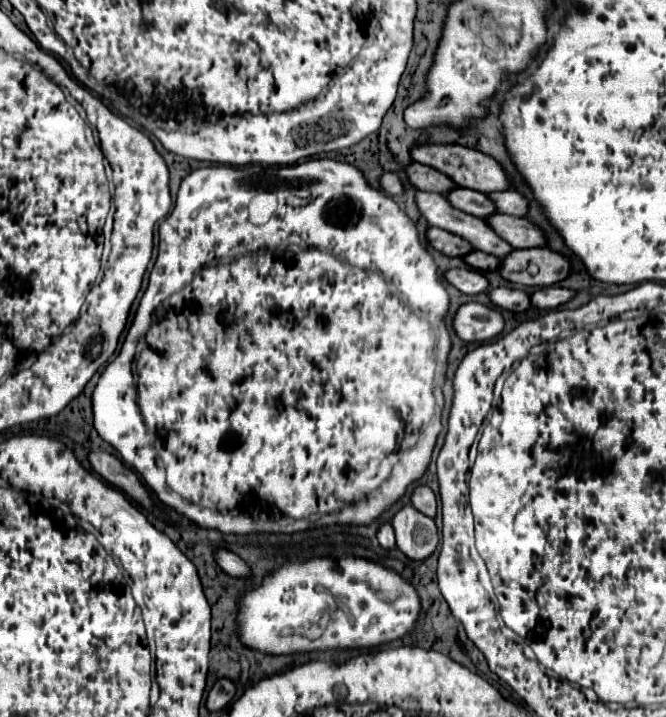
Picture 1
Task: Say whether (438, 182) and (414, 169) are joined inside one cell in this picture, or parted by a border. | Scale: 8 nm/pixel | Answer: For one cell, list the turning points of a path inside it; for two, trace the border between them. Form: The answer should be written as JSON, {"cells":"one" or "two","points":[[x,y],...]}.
{"cells":"one","points":[[423,180]]}

